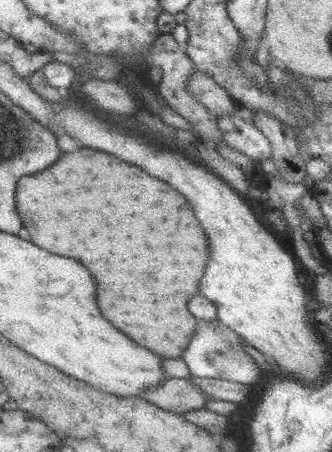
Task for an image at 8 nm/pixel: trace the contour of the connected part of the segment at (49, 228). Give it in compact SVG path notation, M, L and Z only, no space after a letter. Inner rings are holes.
M80 148L76 152L62 154L58 162L44 172L22 176L22 180L18 180L16 206L36 246L58 256L74 258L92 272L96 280L98 308L108 322L136 344L164 359L181 356L200 325L188 312L186 300L198 292L208 258L206 234L200 224L194 224L198 220L182 194L116 156ZM116 284L124 286L124 296L116 296Z

